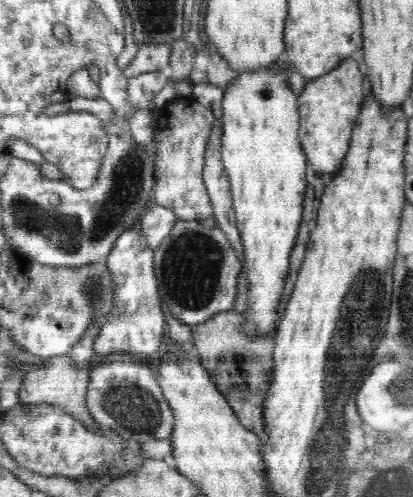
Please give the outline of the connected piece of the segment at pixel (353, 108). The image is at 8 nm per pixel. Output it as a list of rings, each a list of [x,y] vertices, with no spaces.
[[[346,57],[336,68],[318,78],[308,80],[297,95],[299,141],[307,158],[307,168],[315,173],[336,174],[349,151],[350,137],[363,101],[365,75],[351,57]]]

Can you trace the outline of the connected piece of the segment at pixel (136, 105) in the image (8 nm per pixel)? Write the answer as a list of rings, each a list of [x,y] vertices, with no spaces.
[[[159,71],[147,72],[127,80],[127,103],[133,110],[153,108],[156,94],[165,92],[167,78]]]

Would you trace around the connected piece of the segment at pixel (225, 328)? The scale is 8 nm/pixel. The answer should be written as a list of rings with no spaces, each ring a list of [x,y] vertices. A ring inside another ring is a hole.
[[[235,310],[218,312],[210,320],[194,325],[192,336],[202,367],[210,374],[218,393],[222,394],[232,407],[240,425],[263,438],[267,434],[263,403],[274,377],[275,337],[250,337],[244,331],[244,322],[244,316]]]

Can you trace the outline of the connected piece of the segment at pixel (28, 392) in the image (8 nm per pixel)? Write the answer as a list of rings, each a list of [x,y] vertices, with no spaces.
[[[66,355],[46,359],[40,368],[25,374],[18,392],[18,401],[20,404],[48,403],[59,406],[91,430],[98,430],[98,424],[86,407],[89,377],[90,372],[76,369],[74,361]]]

